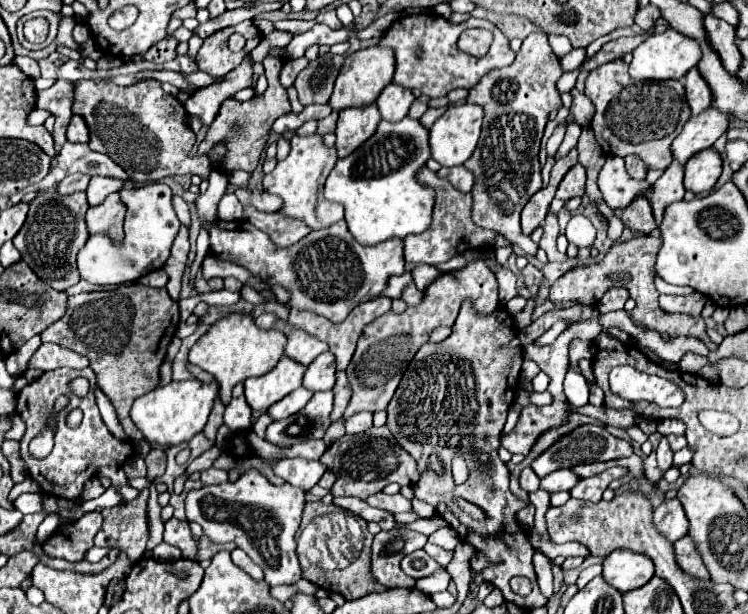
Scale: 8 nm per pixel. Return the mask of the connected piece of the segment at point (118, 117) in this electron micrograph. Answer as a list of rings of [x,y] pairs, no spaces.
[[[79,80],[75,84],[73,114],[87,120],[91,130],[89,146],[93,150],[109,154],[109,158],[135,158],[135,182],[159,182],[175,174],[197,174],[207,180],[211,172],[207,158],[189,156],[195,134],[187,124],[185,106],[175,96],[165,94],[157,80],[129,88],[105,80]]]

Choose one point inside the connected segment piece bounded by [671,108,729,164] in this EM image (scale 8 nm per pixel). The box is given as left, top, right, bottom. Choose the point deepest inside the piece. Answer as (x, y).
(701, 131)

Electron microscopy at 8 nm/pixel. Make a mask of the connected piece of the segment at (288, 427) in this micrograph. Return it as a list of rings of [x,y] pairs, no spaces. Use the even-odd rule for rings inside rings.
[[[315,392],[303,410],[281,422],[273,422],[267,428],[267,440],[271,444],[299,444],[313,438],[323,438],[331,426],[329,414],[333,408],[333,392]]]

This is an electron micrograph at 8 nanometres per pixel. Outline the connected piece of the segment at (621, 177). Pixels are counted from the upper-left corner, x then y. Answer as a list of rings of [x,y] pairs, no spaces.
[[[619,156],[607,158],[607,162],[599,172],[597,184],[603,194],[603,200],[611,210],[627,208],[635,198],[647,196],[647,192],[653,188],[647,180],[641,180],[641,182],[633,180],[623,166],[623,158]]]

